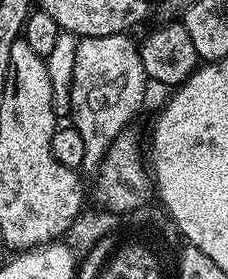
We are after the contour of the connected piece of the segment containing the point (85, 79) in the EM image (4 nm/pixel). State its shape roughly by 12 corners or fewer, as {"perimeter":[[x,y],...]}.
{"perimeter":[[125,33],[77,41],[70,102],[108,134],[146,96],[142,53]]}

